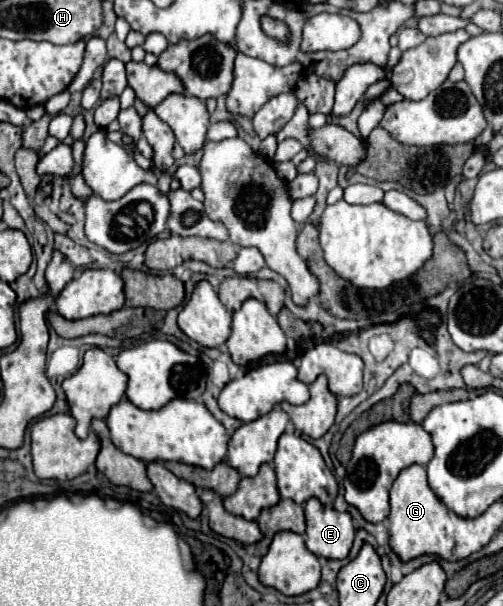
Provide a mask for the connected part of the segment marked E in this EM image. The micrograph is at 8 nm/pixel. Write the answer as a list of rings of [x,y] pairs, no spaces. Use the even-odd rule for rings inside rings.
[[[312,498],[304,504],[306,510],[306,548],[328,560],[344,560],[352,548],[356,528],[348,512],[326,508]]]

